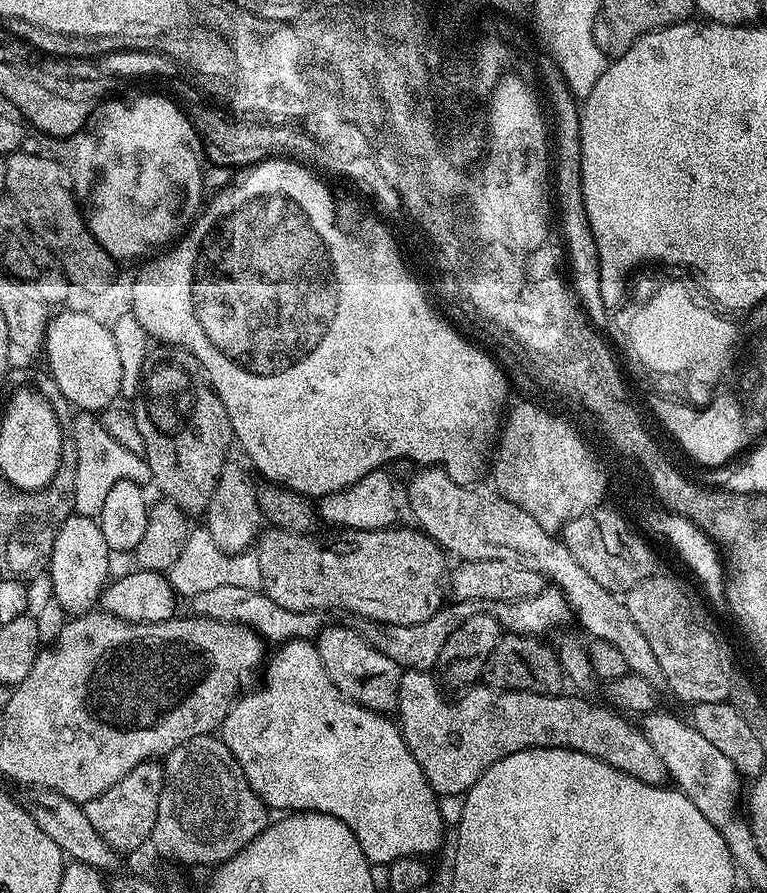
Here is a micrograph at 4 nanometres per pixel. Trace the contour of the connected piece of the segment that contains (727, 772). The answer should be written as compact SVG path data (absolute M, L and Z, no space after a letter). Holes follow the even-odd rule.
M665 710L647 713L644 729L652 748L660 756L667 775L673 776L681 792L692 794L695 805L706 814L719 832L731 833L736 824L736 799L740 796L740 772L736 764L727 756L719 743L715 744L704 732L691 728L684 720L671 716ZM696 764L700 770L700 780L696 786Z

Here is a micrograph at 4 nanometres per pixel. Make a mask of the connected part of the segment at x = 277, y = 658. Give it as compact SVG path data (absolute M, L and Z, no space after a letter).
M311 639L285 640L277 648L280 649L273 656L271 653L270 659L263 669L264 685L257 692L250 693L249 696L247 694L241 695L232 705L232 709L228 711L228 717L224 719L222 725L223 742L236 755L237 762L243 766L250 786L260 795L265 805L271 806L273 809L276 807L284 808L280 810L319 810L321 813L337 816L339 820L349 824L353 832L359 835L360 847L363 848L373 865L384 864L383 866L388 866L392 861L400 860L404 856L419 857L424 854L420 852L434 851L440 844L440 835L444 832L443 826L440 825L440 808L436 805L438 796L428 784L422 766L416 761L416 755L408 749L403 731L398 727L397 721L395 719L392 719L393 721L387 720L384 714L365 705L357 704L355 700L341 692L339 686L332 681L328 666L324 664L319 650Z

